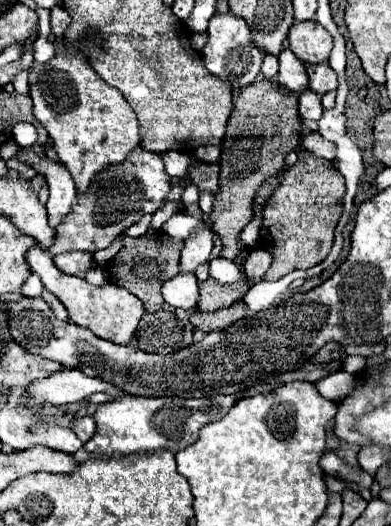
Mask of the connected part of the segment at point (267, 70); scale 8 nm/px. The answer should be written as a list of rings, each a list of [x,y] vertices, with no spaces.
[[[266,54],[264,62],[262,62],[262,70],[260,70],[260,74],[262,74],[262,78],[266,78],[266,80],[274,82],[274,80],[276,80],[276,76],[278,76],[278,58],[274,58],[274,56],[268,56],[268,54]]]

